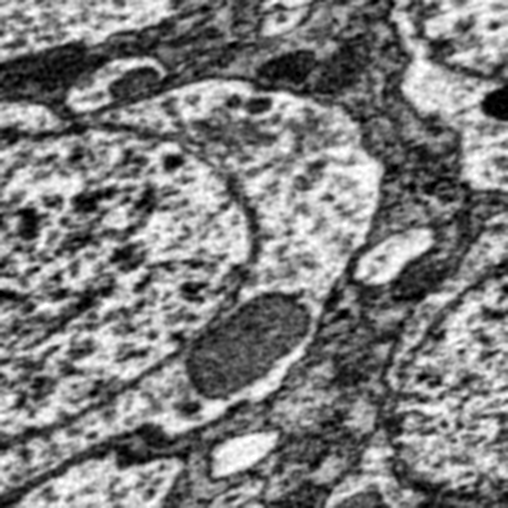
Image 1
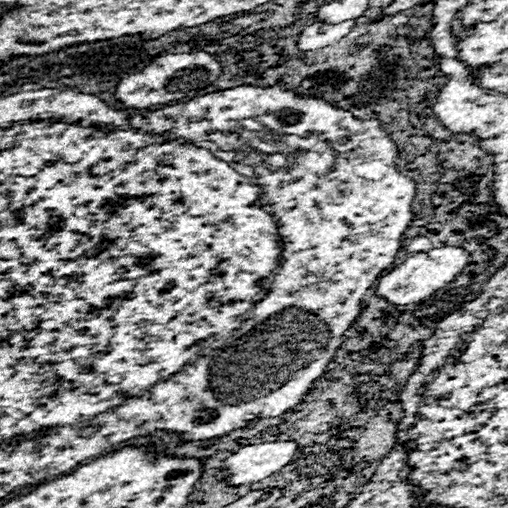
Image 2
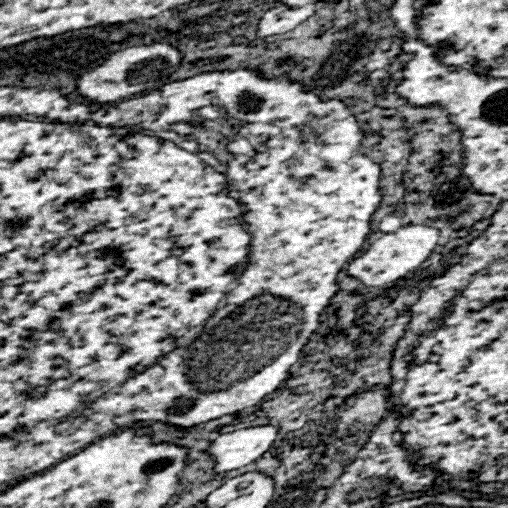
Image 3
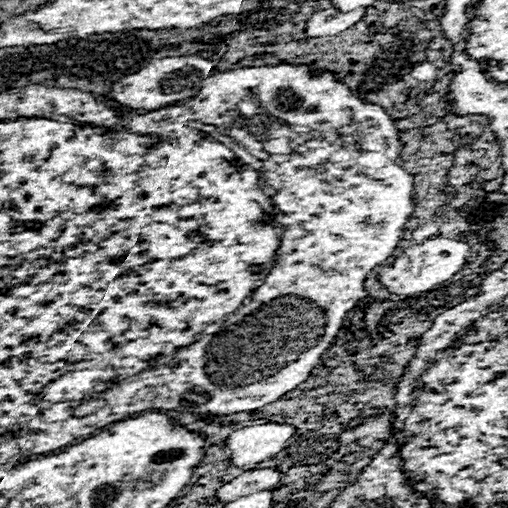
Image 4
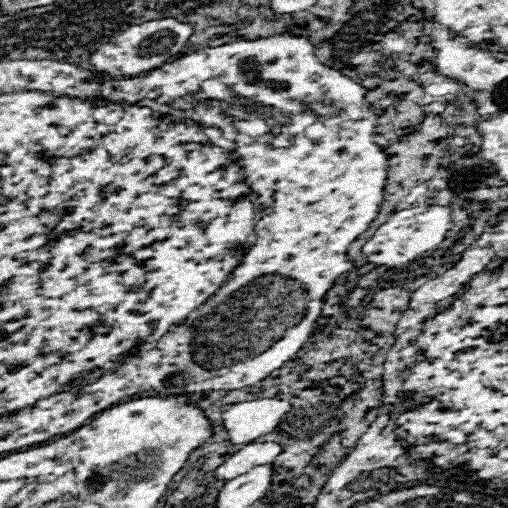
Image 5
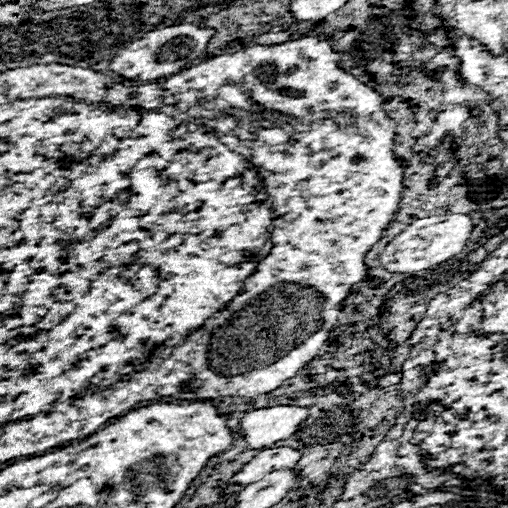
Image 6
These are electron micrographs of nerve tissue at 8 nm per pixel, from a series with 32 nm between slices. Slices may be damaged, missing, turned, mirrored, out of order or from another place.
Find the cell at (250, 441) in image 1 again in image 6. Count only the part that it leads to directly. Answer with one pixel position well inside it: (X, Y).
(261, 428)

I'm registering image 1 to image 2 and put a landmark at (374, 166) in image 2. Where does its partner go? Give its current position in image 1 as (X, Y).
(345, 147)

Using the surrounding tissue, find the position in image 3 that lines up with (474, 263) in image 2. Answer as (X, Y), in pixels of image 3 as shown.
(442, 242)

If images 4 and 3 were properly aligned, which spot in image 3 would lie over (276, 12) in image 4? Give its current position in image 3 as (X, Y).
(230, 12)

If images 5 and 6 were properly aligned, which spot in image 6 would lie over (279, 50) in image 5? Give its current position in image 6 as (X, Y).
(296, 59)

